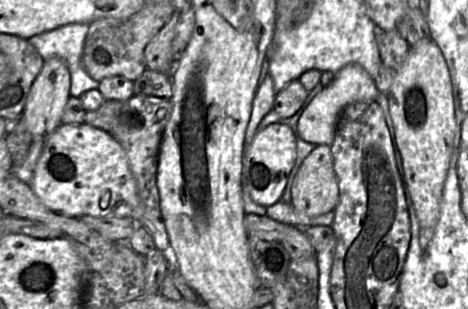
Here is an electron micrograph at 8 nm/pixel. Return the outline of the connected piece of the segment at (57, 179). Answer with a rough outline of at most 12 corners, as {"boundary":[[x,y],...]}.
{"boundary":[[61,124],[31,188],[71,218],[130,218],[175,258],[163,220],[139,221],[127,156],[105,130]]}

